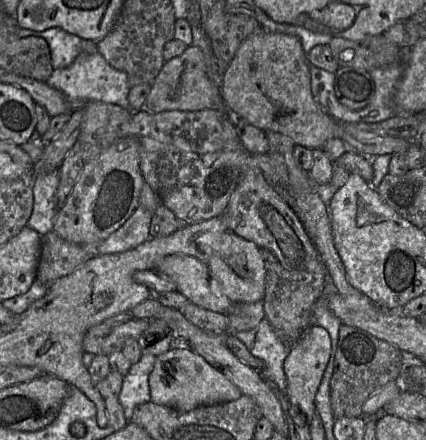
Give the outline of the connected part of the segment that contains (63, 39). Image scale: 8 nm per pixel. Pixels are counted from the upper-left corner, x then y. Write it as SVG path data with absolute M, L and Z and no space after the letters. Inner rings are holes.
M51 28L41 32L19 29L17 35L20 38L34 36L46 40L54 69L62 69L70 66L81 53L81 47L86 40L60 28Z

